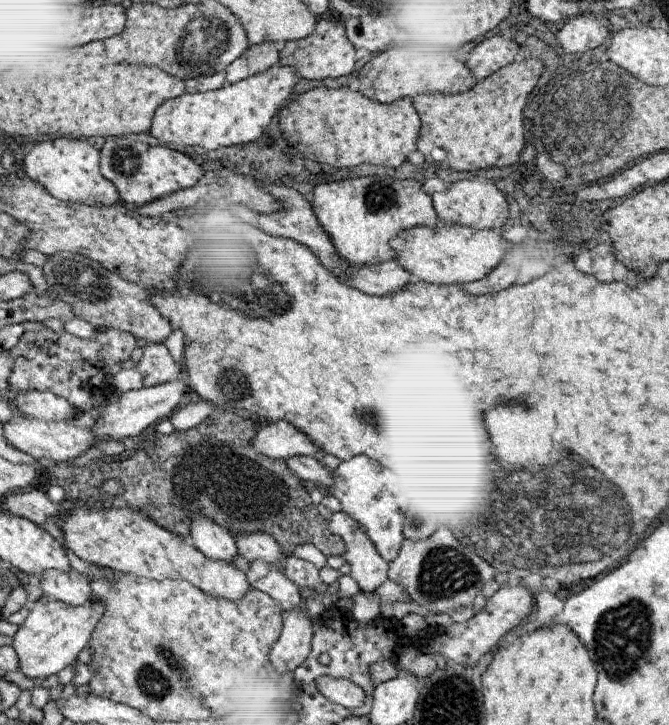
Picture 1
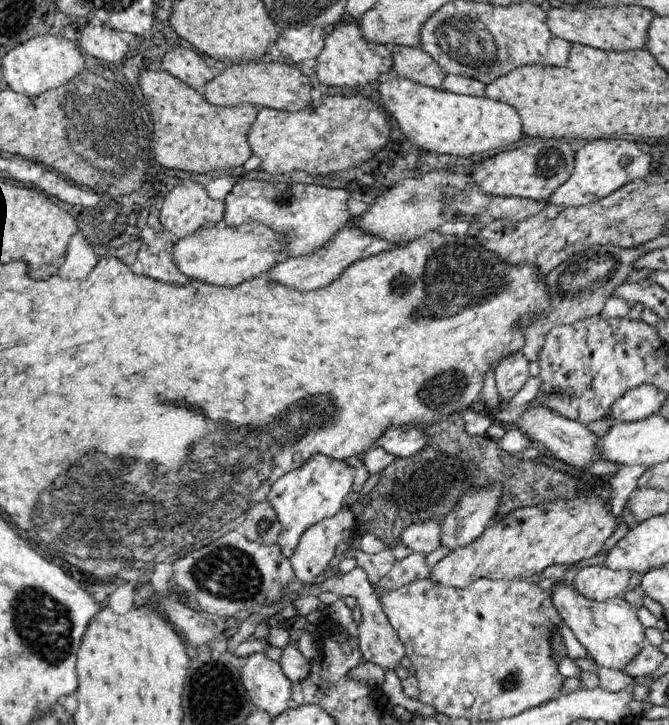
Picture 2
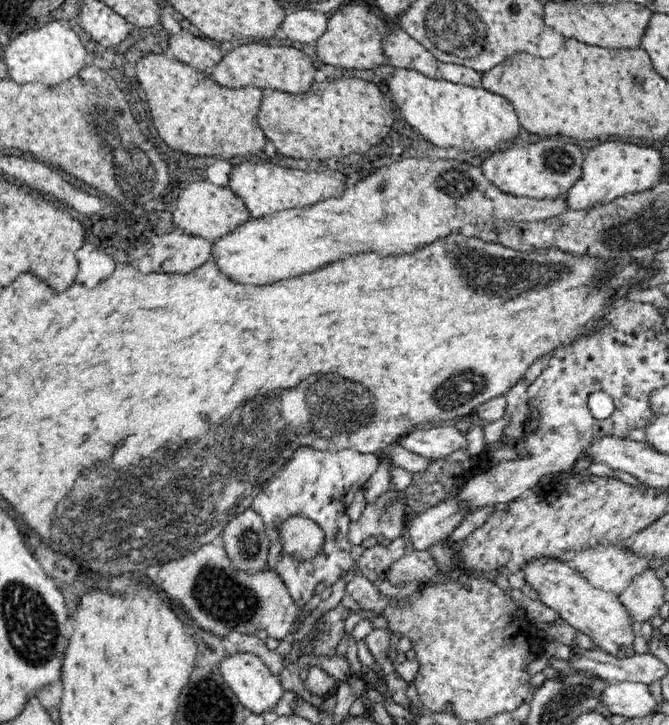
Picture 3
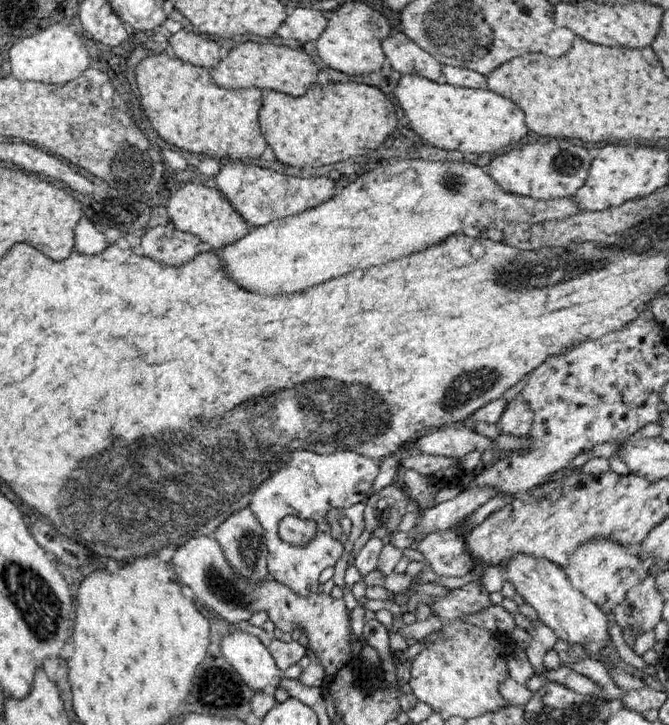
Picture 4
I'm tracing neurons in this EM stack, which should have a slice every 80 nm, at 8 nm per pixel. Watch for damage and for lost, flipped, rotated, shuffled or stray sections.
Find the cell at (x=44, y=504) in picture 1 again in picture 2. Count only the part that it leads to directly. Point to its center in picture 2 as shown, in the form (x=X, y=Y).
(x=644, y=504)

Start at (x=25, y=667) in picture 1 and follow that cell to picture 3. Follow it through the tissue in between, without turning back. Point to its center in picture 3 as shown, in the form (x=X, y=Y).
(x=597, y=613)

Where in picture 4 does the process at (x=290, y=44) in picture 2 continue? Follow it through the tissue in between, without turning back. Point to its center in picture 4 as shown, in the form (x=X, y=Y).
(x=308, y=26)

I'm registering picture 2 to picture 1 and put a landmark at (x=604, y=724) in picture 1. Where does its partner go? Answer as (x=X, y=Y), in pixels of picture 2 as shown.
(x=68, y=715)

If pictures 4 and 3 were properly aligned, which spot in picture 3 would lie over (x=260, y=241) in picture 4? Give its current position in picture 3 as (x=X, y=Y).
(x=269, y=231)

